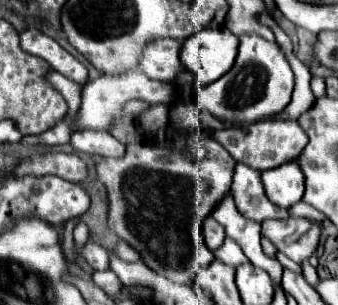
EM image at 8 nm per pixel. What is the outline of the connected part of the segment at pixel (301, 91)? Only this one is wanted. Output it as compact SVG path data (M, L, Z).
M264 16L262 20L264 20L266 24L272 24L272 30L274 30L274 34L276 34L276 42L280 42L280 46L284 46L284 53L295 74L294 94L292 94L290 104L288 104L280 114L268 116L268 118L264 118L264 120L296 120L296 118L306 110L306 106L310 106L312 100L314 100L312 90L310 90L310 74L308 74L306 66L304 66L293 53L290 38L276 26L276 22L272 20L272 16Z

